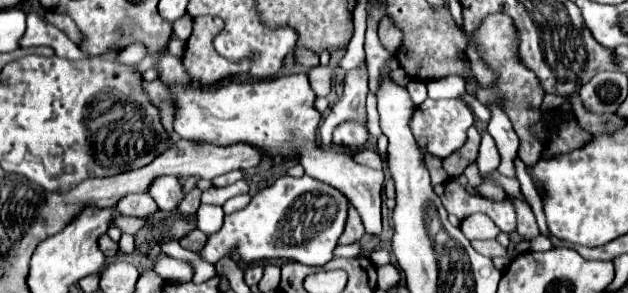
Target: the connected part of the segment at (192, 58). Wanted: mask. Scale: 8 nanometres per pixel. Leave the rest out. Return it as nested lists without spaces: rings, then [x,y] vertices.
[[[196,17],[194,19],[194,31],[186,43],[184,65],[192,81],[196,81],[196,85],[216,83],[224,75],[244,73],[248,69],[248,61],[242,61],[236,65],[216,53],[212,41],[223,27],[224,22],[220,17]]]

